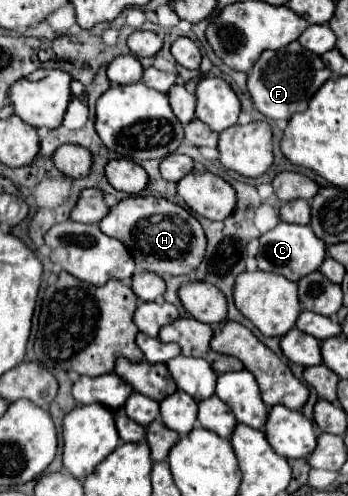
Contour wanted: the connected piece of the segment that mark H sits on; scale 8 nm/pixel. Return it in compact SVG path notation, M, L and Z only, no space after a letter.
M132 195L122 199L118 205L114 205L108 213L108 217L104 217L102 223L98 223L104 235L116 237L118 241L122 241L128 251L132 253L132 257L136 259L136 263L142 263L144 271L154 269L152 273L158 275L186 275L192 273L204 259L206 253L206 235L202 225L198 223L198 219L184 207L180 207L174 201L168 201L166 197L154 197L154 195Z

